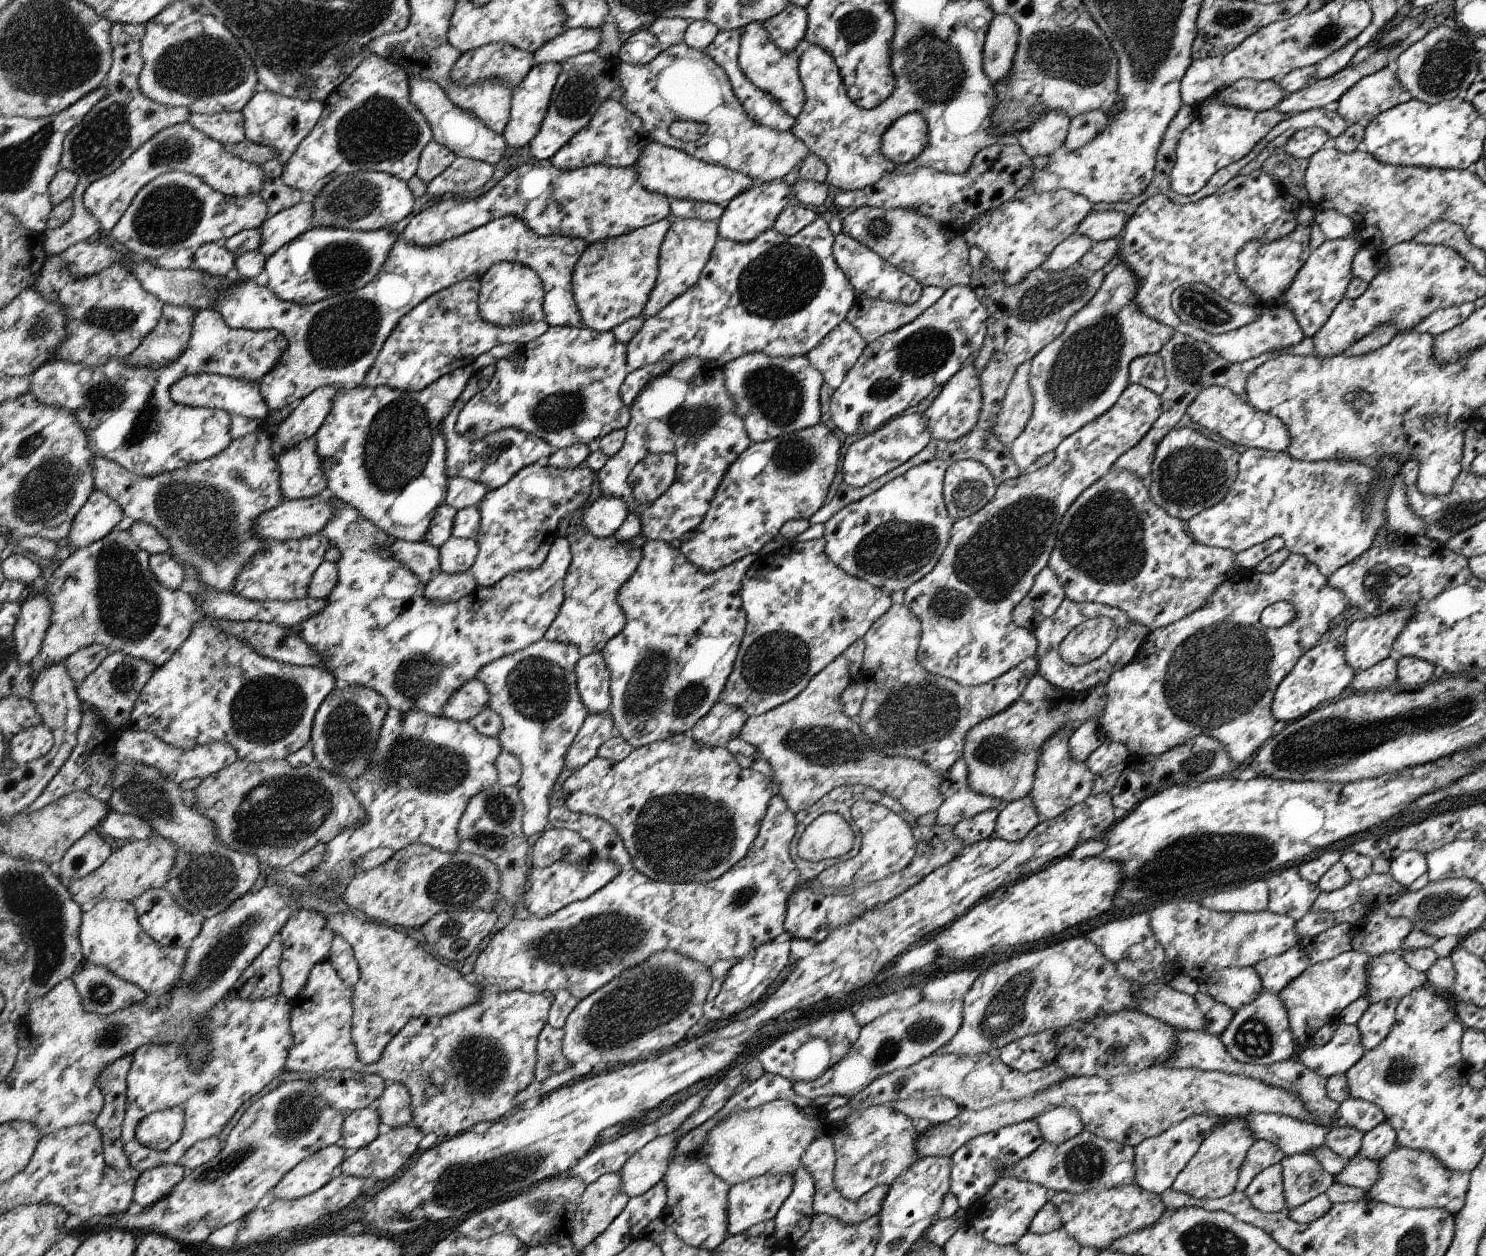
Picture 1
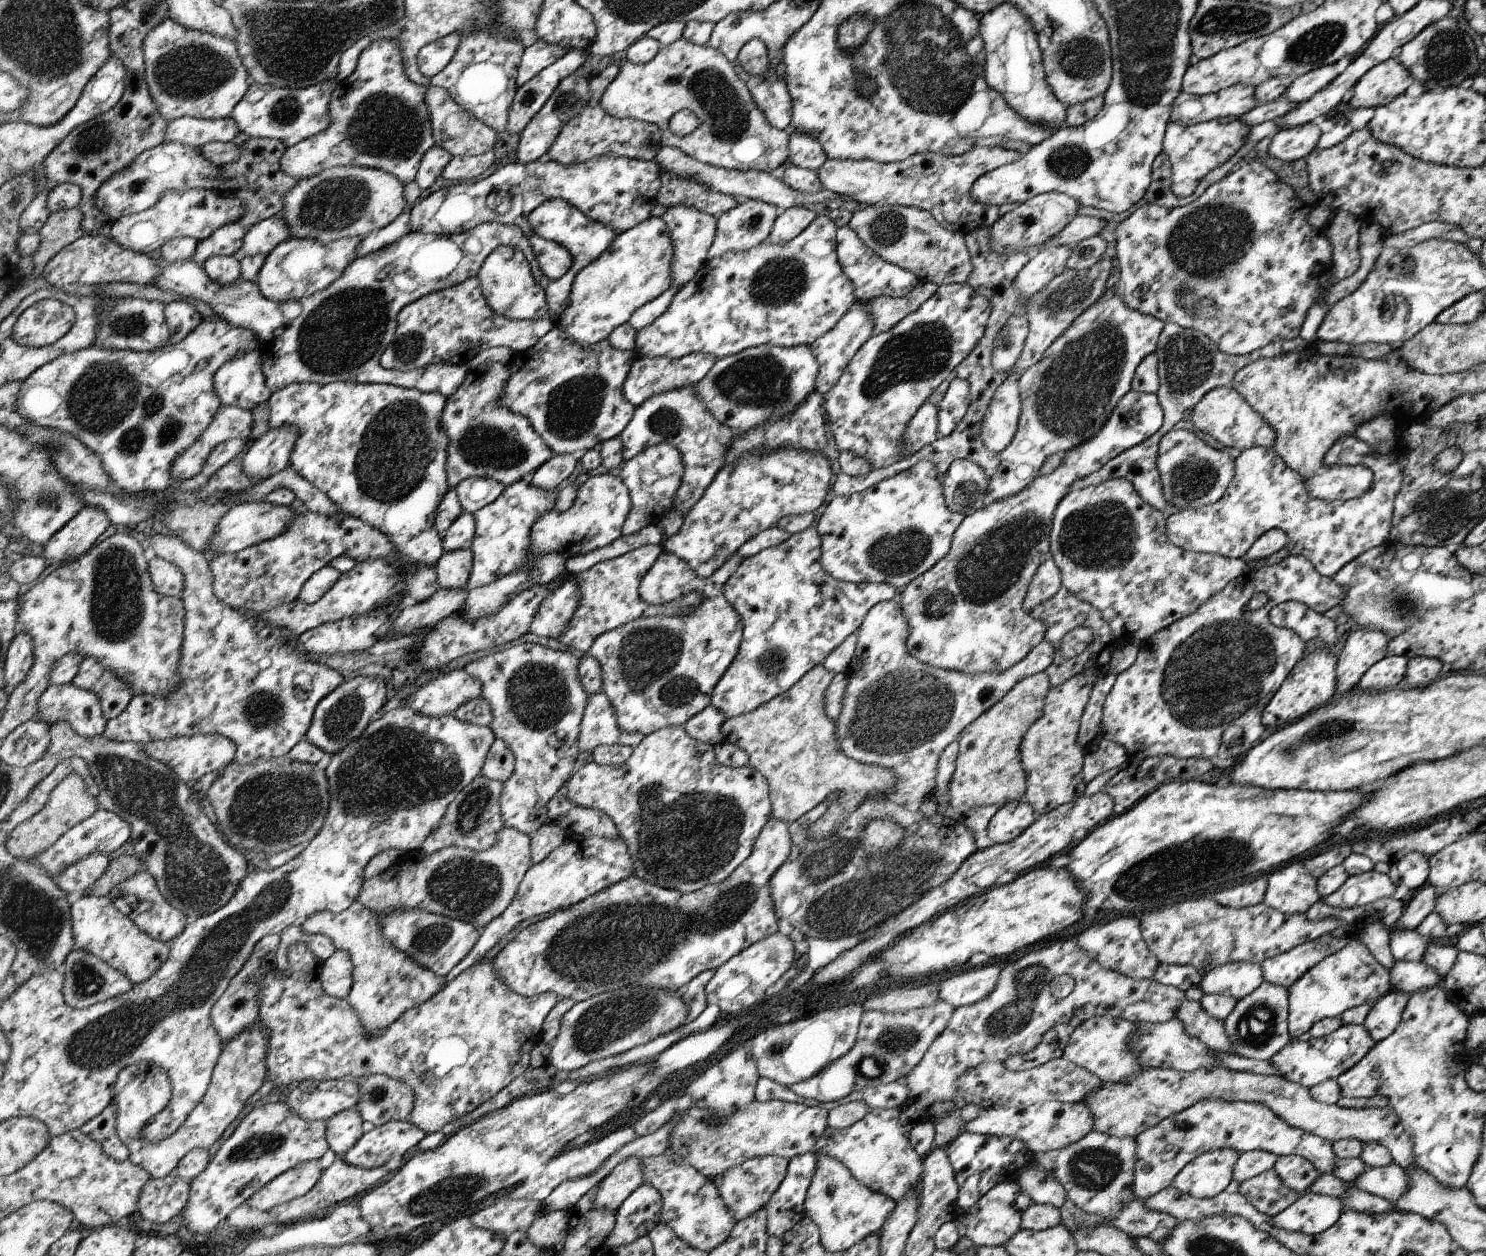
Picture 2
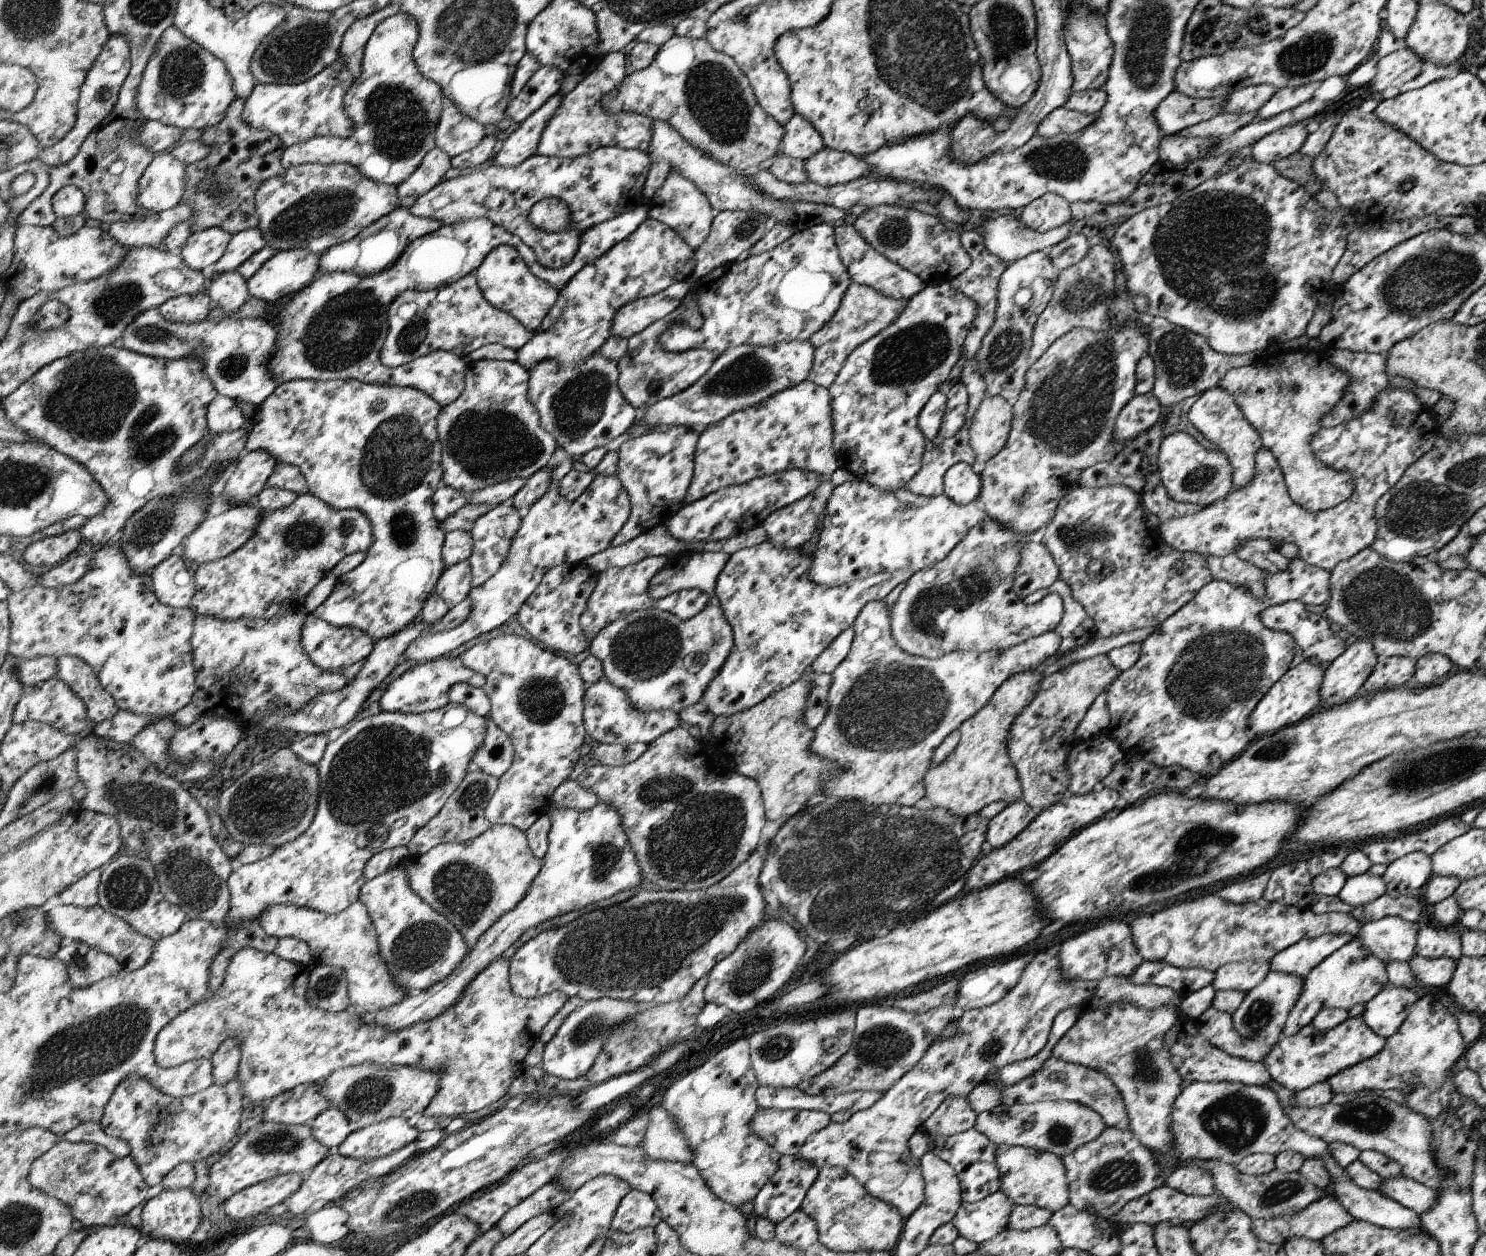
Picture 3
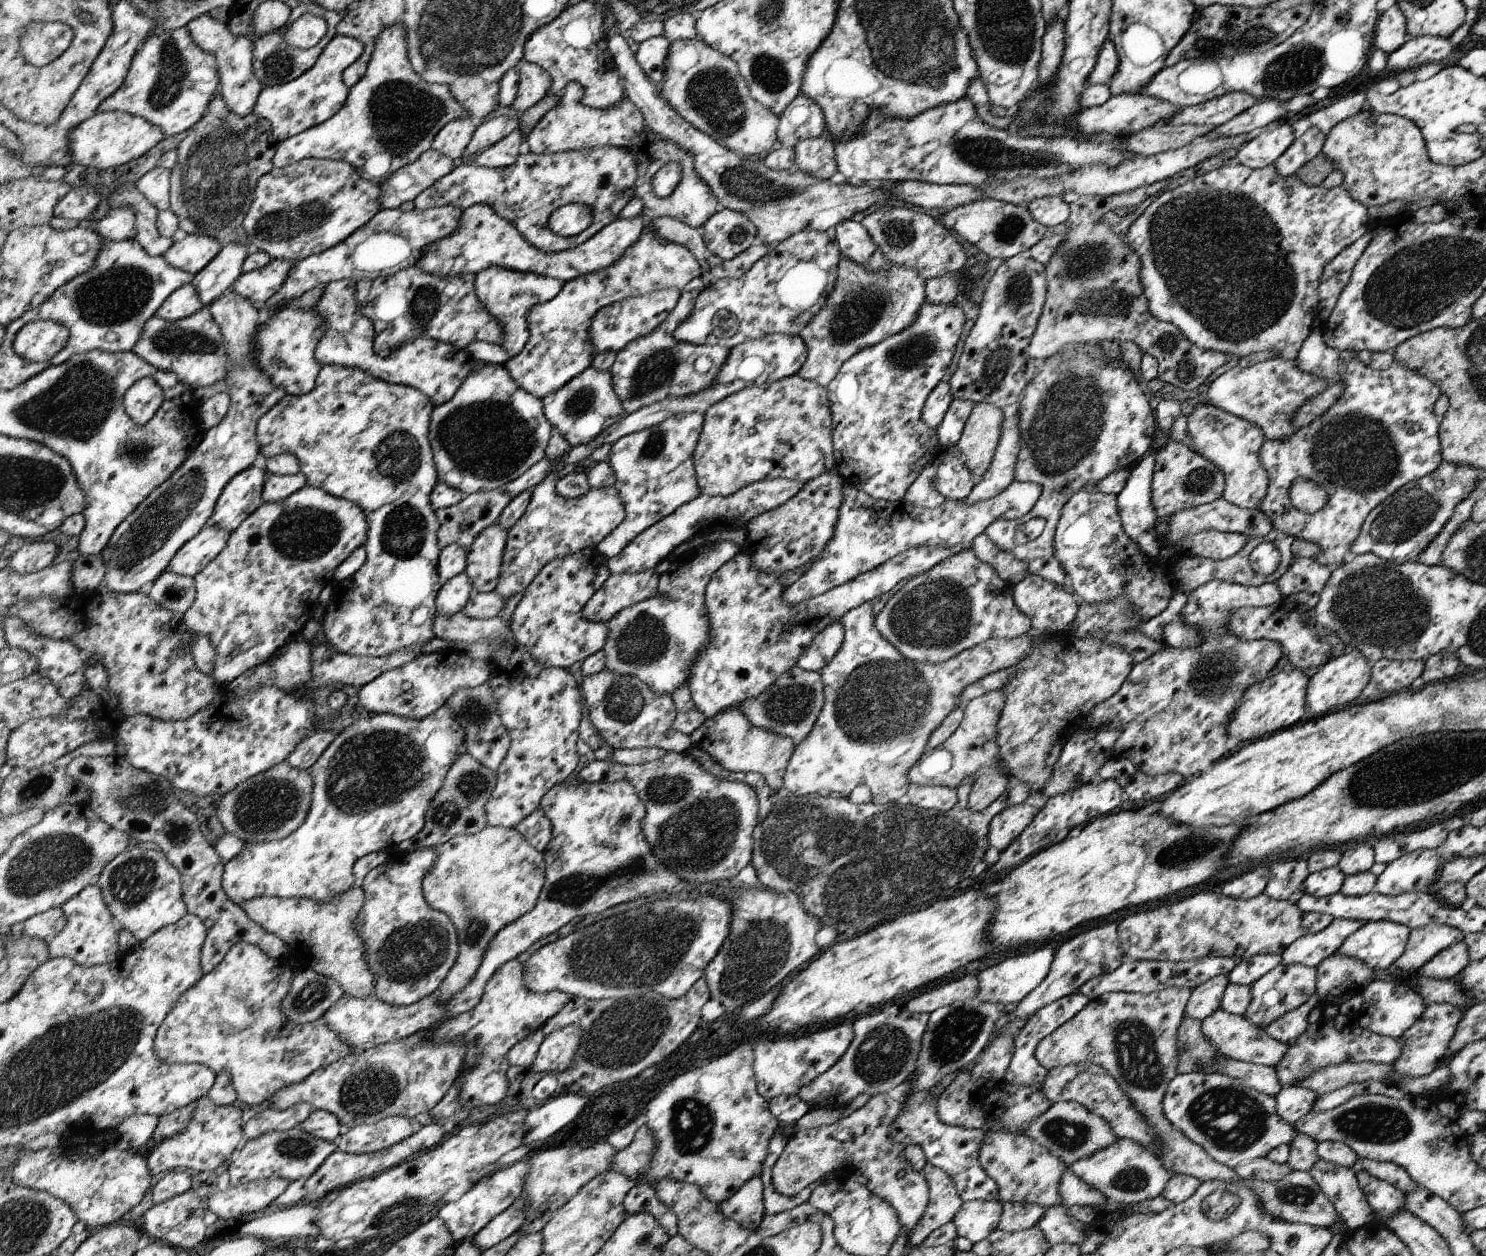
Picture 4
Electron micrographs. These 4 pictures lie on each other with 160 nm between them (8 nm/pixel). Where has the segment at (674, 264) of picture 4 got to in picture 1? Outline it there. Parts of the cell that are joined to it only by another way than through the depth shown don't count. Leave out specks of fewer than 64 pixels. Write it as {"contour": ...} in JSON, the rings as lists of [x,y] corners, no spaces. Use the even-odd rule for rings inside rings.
{"contour":[[[662,219],[645,227],[631,230],[620,237],[588,244],[573,270],[572,278],[573,294],[586,327],[598,332],[611,331],[625,320],[641,314],[648,304],[650,293],[652,293],[659,273],[659,254],[670,225],[668,219]]]}

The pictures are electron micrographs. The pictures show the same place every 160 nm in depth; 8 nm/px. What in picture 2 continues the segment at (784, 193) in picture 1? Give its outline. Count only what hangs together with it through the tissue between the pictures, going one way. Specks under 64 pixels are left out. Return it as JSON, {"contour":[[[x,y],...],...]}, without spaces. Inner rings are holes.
{"contour":[[[749,199],[748,202],[737,204],[727,213],[717,218],[717,236],[709,250],[707,260],[719,257],[728,251],[745,251],[765,242],[780,216],[781,209],[774,203],[762,202],[758,199]]]}

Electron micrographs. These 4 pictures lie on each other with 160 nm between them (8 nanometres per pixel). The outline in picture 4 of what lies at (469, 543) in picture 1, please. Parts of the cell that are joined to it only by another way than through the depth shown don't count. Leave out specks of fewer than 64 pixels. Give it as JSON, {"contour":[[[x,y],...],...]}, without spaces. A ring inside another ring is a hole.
{"contour":[[[466,570],[444,582],[436,598],[436,615],[449,617],[460,612],[469,601],[473,589]]]}

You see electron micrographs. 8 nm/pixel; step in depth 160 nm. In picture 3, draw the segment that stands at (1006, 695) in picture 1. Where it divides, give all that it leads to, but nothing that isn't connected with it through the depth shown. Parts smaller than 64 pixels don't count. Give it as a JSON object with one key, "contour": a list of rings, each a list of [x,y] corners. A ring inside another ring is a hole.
{"contour":[[[883,601],[869,602],[858,616],[855,624],[851,627],[854,629],[855,635],[850,652],[834,669],[834,672],[831,672],[831,674],[834,674],[834,694],[830,694],[830,702],[834,702],[834,710],[829,710],[826,722],[822,721],[821,724],[815,728],[815,738],[811,745],[811,751],[820,755],[822,758],[836,761],[843,770],[840,776],[829,781],[825,787],[823,794],[828,797],[829,802],[837,800],[856,800],[876,806],[900,805],[901,807],[914,807],[914,804],[916,804],[918,800],[922,800],[926,794],[926,774],[933,766],[932,755],[942,744],[942,741],[950,735],[951,732],[960,729],[962,724],[968,721],[970,717],[974,717],[979,711],[984,709],[987,703],[994,698],[994,694],[996,694],[1000,686],[1008,681],[1010,677],[1044,665],[1051,656],[1057,654],[1060,644],[1060,636],[1056,631],[1050,631],[1049,633],[1044,633],[1042,636],[1022,642],[1020,645],[1014,645],[1009,649],[992,649],[991,651],[982,651],[981,653],[977,653],[976,651],[954,652],[945,654],[944,657],[940,657],[939,659],[927,659],[926,657],[908,654],[905,650],[901,649],[891,630],[891,610]]]}

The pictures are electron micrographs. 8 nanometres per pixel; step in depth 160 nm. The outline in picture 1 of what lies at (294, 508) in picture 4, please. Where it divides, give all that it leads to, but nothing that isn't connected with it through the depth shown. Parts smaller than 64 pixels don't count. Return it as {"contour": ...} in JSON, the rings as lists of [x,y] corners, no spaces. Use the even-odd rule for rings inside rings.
{"contour":[[[323,533],[305,536],[299,539],[268,542],[264,553],[259,553],[239,575],[235,588],[231,591],[247,599],[258,601],[297,601],[305,599],[314,574],[325,560],[326,551],[331,542]],[[395,540],[390,545],[391,553],[400,559],[418,578],[426,584],[440,571],[439,548],[426,541]]]}

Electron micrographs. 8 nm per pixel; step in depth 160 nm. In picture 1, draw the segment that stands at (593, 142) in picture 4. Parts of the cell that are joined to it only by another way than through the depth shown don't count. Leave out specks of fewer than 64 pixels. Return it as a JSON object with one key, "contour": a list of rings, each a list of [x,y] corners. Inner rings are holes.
{"contour":[[[609,98],[588,126],[578,132],[550,159],[555,167],[574,170],[590,165],[609,167],[633,167],[642,151],[653,138],[644,130],[642,119],[632,114],[620,101]]]}

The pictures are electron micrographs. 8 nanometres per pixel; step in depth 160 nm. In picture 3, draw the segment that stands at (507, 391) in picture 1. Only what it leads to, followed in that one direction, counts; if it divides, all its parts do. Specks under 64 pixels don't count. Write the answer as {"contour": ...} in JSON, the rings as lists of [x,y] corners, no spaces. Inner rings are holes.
{"contour":[[[599,352],[584,362],[557,367],[554,360],[545,358],[528,371],[527,398],[537,407],[541,427],[553,435],[562,454],[572,459],[581,459],[596,447],[606,447],[640,417],[640,412],[621,393],[618,361],[607,359]]]}

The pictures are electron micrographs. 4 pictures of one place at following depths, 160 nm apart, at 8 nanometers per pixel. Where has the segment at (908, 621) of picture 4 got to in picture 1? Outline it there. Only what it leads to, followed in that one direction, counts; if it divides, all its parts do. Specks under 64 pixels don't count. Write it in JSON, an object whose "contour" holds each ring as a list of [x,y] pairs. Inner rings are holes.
{"contour":[[[1130,383],[1108,413],[1084,425],[1057,446],[1050,464],[1001,482],[996,496],[984,509],[956,521],[949,544],[936,568],[904,592],[903,604],[922,622],[918,660],[927,671],[971,687],[985,685],[1006,674],[1013,666],[1035,656],[1036,634],[1016,626],[1012,620],[1012,611],[1030,592],[1036,575],[1048,566],[1065,512],[1089,486],[1104,477],[1124,454],[1144,438],[1161,412],[1160,396],[1148,387]]]}

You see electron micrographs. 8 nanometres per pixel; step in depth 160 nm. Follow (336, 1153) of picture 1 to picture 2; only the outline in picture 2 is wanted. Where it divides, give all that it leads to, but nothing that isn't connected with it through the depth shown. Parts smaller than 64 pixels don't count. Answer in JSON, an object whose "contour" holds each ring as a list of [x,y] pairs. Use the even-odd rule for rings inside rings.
{"contour":[[[320,1159],[303,1162],[282,1173],[280,1177],[274,1177],[273,1181],[243,1204],[262,1212],[270,1211],[272,1206],[290,1202],[309,1193],[321,1180],[322,1173],[324,1170],[320,1167]]]}

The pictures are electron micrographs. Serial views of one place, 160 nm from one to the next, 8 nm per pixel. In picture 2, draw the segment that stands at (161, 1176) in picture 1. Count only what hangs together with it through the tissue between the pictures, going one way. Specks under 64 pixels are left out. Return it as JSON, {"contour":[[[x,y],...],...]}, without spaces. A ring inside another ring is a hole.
{"contour":[[[176,1173],[163,1179],[152,1179],[143,1190],[139,1212],[146,1220],[166,1224],[180,1216],[189,1205],[192,1182]]]}

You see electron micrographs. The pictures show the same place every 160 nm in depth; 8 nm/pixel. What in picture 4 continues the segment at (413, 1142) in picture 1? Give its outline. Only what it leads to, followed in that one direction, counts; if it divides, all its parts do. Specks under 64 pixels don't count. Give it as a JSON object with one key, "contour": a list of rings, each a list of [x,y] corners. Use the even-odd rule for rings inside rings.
{"contour":[[[400,1115],[386,1117],[372,1124],[347,1128],[336,1141],[337,1150],[361,1155],[390,1149],[414,1134],[412,1121]]]}

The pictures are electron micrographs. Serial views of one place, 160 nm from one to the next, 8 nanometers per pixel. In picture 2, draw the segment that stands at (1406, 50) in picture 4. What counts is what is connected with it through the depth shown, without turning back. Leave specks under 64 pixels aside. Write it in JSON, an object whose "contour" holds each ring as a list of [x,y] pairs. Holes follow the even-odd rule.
{"contour":[[[1392,57],[1373,66],[1353,86],[1354,94],[1352,94],[1350,106],[1354,108],[1374,106],[1376,108],[1384,105],[1404,93],[1412,82],[1414,82],[1413,76],[1395,57]]]}

